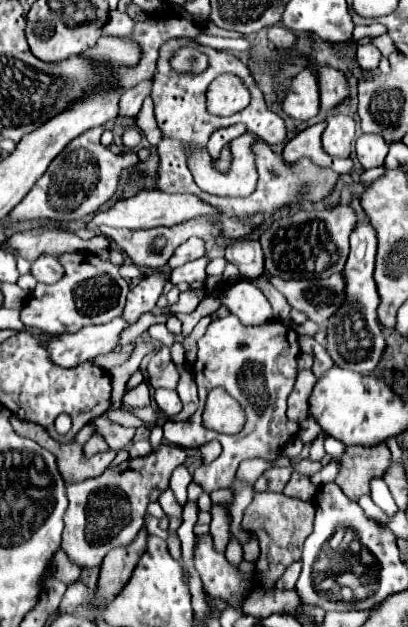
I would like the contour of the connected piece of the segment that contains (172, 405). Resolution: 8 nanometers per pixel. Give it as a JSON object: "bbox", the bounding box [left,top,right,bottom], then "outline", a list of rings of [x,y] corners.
{"bbox":[153,388,181,416],"outline":[[[163,388],[155,390],[153,398],[155,398],[159,410],[165,416],[173,416],[173,414],[177,414],[181,410],[181,400],[179,400],[179,396],[177,396],[175,390],[163,390]]]}

